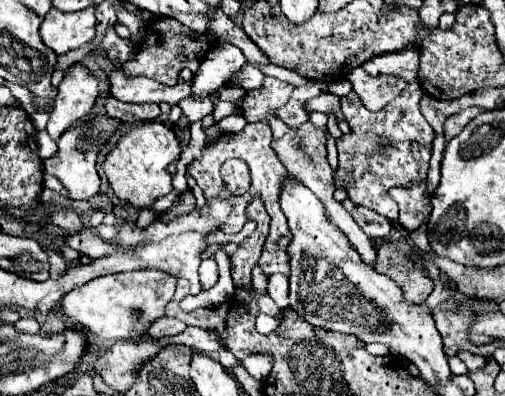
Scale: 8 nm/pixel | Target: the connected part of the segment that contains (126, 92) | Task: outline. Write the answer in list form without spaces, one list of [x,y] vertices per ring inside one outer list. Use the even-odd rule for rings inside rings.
[[[92,53],[98,61],[98,65],[104,69],[104,73],[110,77],[110,91],[112,97],[120,101],[130,103],[160,103],[166,101],[168,105],[176,105],[178,101],[190,97],[192,93],[192,81],[190,83],[178,83],[174,87],[160,85],[148,77],[126,77],[122,69],[114,69],[102,55]]]

